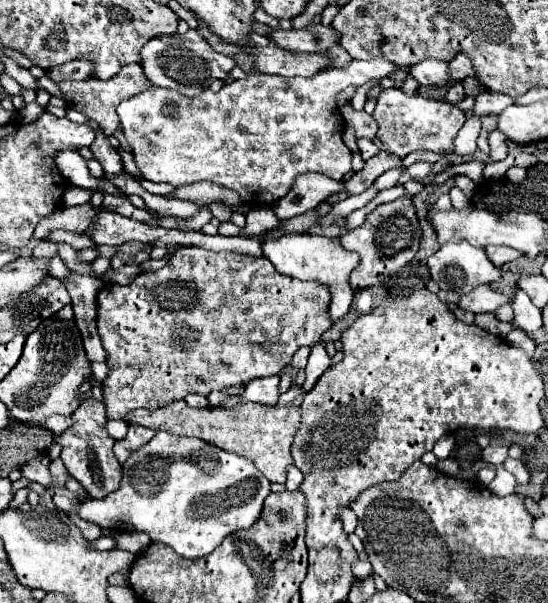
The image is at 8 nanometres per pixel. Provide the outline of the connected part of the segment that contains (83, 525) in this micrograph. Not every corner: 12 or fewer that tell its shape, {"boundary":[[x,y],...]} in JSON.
{"boundary":[[71,515],[71,521],[81,529],[85,539],[101,537],[97,525],[83,521],[77,515]]}

